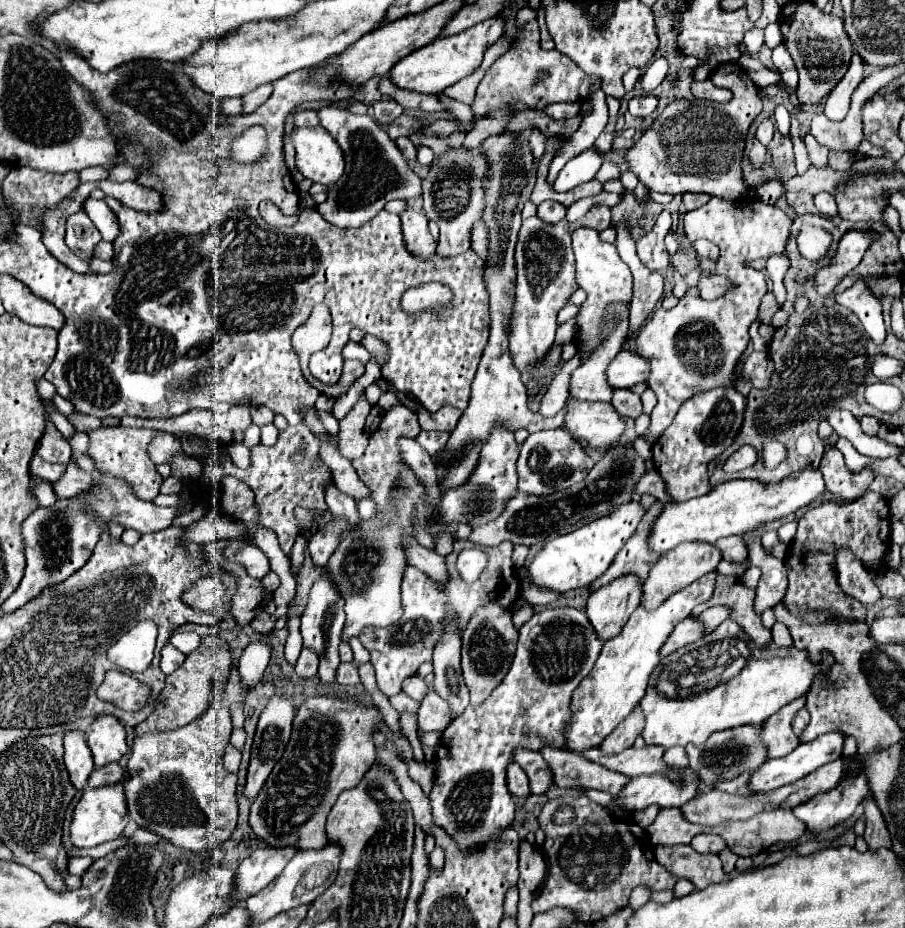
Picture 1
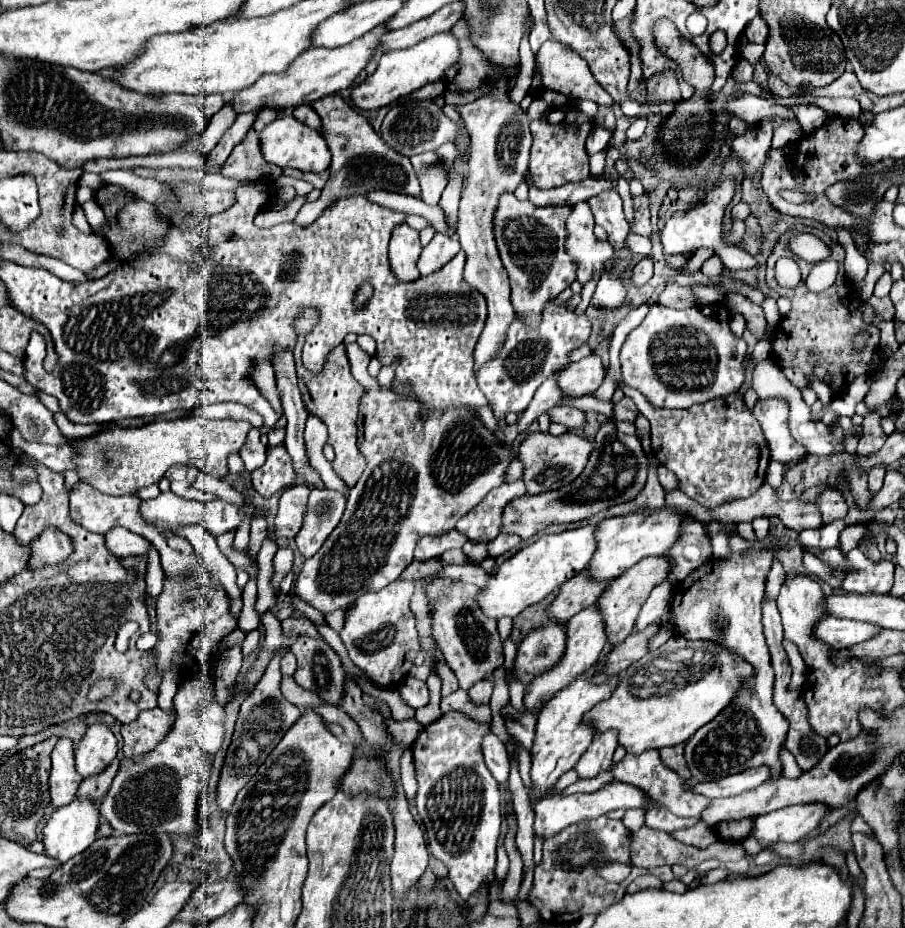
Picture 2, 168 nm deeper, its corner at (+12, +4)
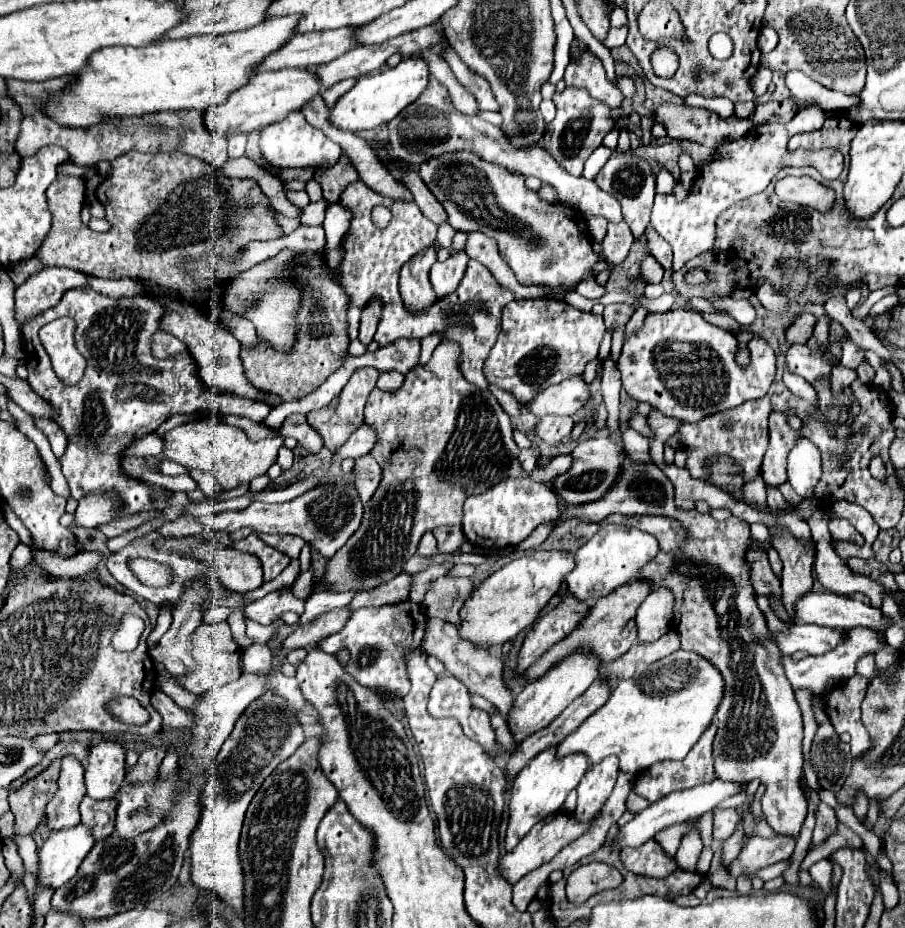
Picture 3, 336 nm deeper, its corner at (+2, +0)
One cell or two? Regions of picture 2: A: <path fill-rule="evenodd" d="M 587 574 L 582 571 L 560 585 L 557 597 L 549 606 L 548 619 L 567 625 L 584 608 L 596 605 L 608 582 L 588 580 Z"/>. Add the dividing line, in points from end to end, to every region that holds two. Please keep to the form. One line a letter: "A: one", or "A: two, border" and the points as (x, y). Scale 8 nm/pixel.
A: one

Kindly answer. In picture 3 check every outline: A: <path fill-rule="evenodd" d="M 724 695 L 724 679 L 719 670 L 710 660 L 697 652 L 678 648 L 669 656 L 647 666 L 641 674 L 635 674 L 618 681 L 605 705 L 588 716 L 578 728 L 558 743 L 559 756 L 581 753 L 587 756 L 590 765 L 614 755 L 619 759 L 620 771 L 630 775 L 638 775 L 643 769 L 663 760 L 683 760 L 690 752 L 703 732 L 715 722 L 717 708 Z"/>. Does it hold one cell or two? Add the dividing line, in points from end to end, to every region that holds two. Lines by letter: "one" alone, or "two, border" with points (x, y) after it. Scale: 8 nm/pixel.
A: one

